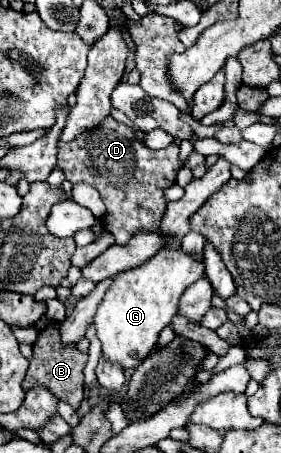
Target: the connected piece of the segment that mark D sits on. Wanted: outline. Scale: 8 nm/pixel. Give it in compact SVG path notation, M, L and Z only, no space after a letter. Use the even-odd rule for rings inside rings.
M111 116L105 122L101 122L101 126L75 138L69 146L59 146L59 154L57 154L57 168L63 170L65 178L71 184L87 182L99 190L99 194L107 206L107 214L101 218L103 228L115 236L115 242L119 246L125 246L137 232L157 230L157 222L161 222L161 214L165 214L165 206L167 206L163 190L175 184L179 166L181 166L179 164L179 144L173 142L163 150L151 150L145 144L137 142L137 138L133 136L133 130L129 126L115 122Z

